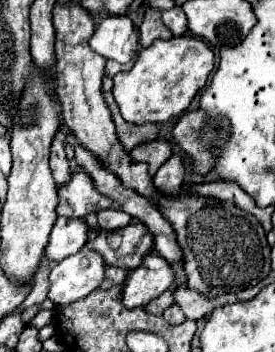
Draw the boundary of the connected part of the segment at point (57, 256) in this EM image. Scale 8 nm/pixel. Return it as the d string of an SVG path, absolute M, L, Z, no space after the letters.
M59 216L51 230L51 238L45 248L45 258L51 262L61 262L63 258L77 254L85 246L85 228L87 224L81 218Z

